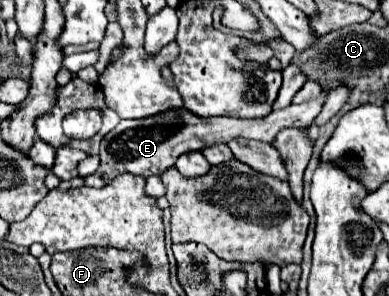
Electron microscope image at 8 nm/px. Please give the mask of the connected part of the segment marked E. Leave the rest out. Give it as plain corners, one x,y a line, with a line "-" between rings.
322,98
304,102
304,104
290,104
286,110
274,110
264,118
254,118
254,120
238,120
230,116
214,116
214,118
200,118
186,110
184,106
180,108
170,108
160,114
154,114
150,118
138,118
138,120
120,120
120,124
110,130
102,142
100,142
100,166
94,174
82,178
84,186
94,186
102,188
108,182
112,182
118,174
130,172
142,178
148,176
158,176
162,170
174,166
176,158
184,152
190,150
202,150
202,146
210,146
214,142
230,142
232,138
248,138
248,140
262,140
262,142
272,142
276,134
284,128
296,126
304,128
308,126
320,112
324,102

